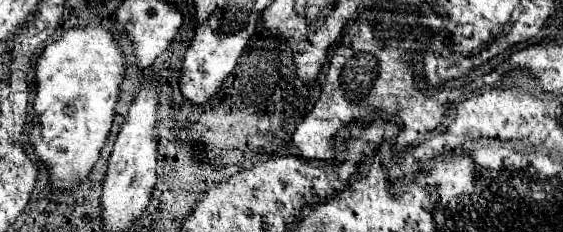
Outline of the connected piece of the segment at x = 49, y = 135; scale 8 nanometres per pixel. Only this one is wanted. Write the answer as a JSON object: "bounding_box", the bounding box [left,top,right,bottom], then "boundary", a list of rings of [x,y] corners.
{"bounding_box":[31,20,127,190],"boundary":[[[93,20],[83,28],[67,28],[63,36],[49,44],[43,50],[39,62],[39,96],[35,100],[35,114],[37,122],[31,130],[31,144],[37,156],[51,172],[51,184],[55,190],[73,188],[79,180],[83,180],[93,164],[99,158],[99,150],[109,136],[113,118],[115,118],[115,104],[119,98],[119,86],[125,80],[125,66],[127,56],[121,50],[113,32],[103,28],[101,20]]]}

